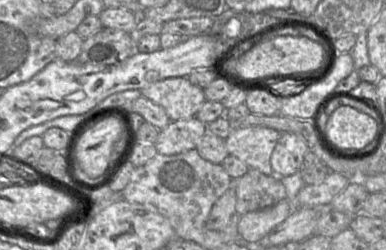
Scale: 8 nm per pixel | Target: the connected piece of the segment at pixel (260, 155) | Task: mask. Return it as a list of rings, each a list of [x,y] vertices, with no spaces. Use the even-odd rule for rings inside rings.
[[[264,126],[233,129],[225,139],[230,155],[242,160],[250,169],[277,176],[271,167],[271,155],[281,133]]]

